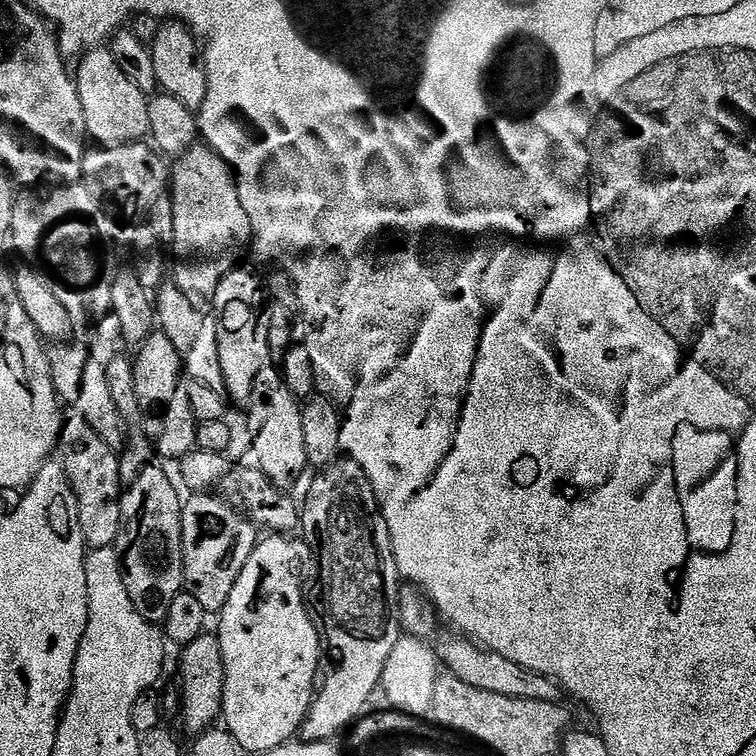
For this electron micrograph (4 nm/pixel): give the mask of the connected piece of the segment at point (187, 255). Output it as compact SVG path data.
M198 142L190 150L175 157L170 168L170 195L174 206L174 238L170 248L181 256L176 264L174 283L191 298L215 297L218 282L237 267L239 260L236 259L243 254L244 248L246 252L252 238L250 218L246 218L246 210L242 210L242 202L238 198L236 173L213 148Z

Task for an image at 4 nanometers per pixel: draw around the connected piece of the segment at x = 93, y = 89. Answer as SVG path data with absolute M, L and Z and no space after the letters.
M93 50L79 57L74 79L78 98L82 98L82 114L86 114L86 130L97 145L113 148L119 144L135 144L148 136L149 97L126 74L111 50Z

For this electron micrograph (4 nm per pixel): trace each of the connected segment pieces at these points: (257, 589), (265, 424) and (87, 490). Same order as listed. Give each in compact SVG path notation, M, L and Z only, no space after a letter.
M272 534L267 537L269 540L261 539L259 543L257 543L256 549L252 551L250 554L250 558L246 558L246 566L242 566L242 574L238 574L238 582L234 582L234 590L230 590L230 598L226 598L226 606L220 613L218 614L218 620L220 620L220 629L218 629L218 635L220 638L220 645L222 646L222 662L224 663L224 669L226 670L226 686L224 687L224 710L222 713L222 724L223 727L231 734L233 738L236 740L237 749L243 750L244 748L248 752L256 752L256 754L262 754L266 750L274 750L278 746L282 746L283 744L289 743L299 733L300 728L304 724L304 719L308 716L309 710L312 709L312 702L314 699L314 689L318 684L318 673L322 668L322 632L318 627L317 621L316 624L314 621L308 617L308 608L304 605L304 592L300 589L300 559L304 556L304 548L305 545L298 541L292 540L296 538L289 538L284 534Z
M279 367L264 368L262 374L254 378L252 399L246 411L248 411L248 428L252 431L252 452L256 455L255 463L264 471L266 478L270 478L274 486L285 490L291 489L291 484L309 467L306 458L305 436L302 434L301 407L301 401L296 400L294 394L290 394L290 386L286 386L284 375L280 373Z
M69 411L63 417L60 426L60 465L68 479L68 485L74 490L74 498L78 502L78 522L82 526L82 538L89 549L111 548L120 537L120 523L122 522L122 510L120 509L120 458L117 449L106 446L102 438L98 438L93 428L87 424L86 418L82 418L74 411Z

